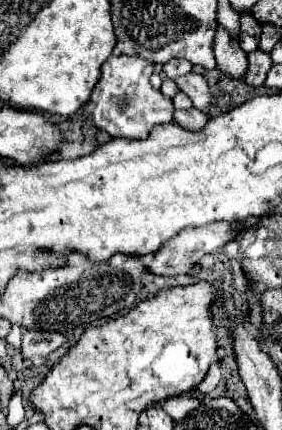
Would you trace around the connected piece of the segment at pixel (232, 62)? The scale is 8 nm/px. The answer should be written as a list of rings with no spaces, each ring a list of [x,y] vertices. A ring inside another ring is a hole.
[[[218,26],[216,40],[214,40],[214,56],[216,56],[216,68],[226,74],[232,80],[242,80],[248,70],[248,58],[246,52],[240,48],[236,40],[224,32],[224,28]]]

